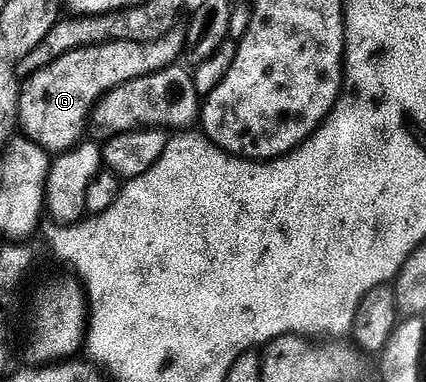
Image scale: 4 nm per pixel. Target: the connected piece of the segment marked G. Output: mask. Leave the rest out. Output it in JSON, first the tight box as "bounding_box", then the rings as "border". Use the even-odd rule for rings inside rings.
{"bounding_box":[19,32,186,156],"border":[[[172,32],[157,42],[102,41],[71,50],[49,66],[32,74],[20,87],[19,129],[27,141],[38,144],[49,155],[59,156],[79,146],[86,134],[88,119],[97,102],[114,88],[147,74],[165,70],[186,50],[183,33]]]}

